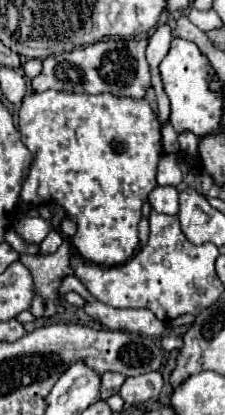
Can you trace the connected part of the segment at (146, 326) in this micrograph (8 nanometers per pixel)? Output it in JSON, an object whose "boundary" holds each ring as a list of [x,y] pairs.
{"boundary":[[[66,276],[60,286],[60,296],[66,292],[78,292],[84,298],[84,312],[98,320],[100,324],[112,328],[112,330],[124,330],[124,332],[134,332],[142,336],[156,336],[160,338],[166,332],[166,324],[158,320],[150,310],[136,308],[136,310],[120,310],[112,308],[108,304],[98,302],[76,276]]]}

